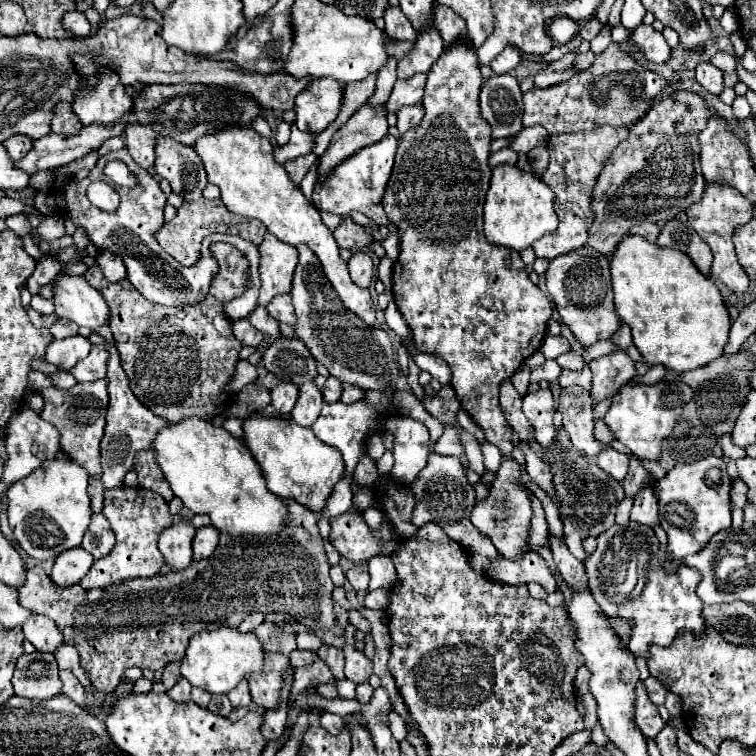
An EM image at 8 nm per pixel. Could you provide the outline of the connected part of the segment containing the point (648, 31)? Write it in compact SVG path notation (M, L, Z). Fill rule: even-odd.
M640 24L630 38L640 46L640 50L644 50L650 62L668 62L672 58L672 48L664 40L662 32L656 32L652 26Z

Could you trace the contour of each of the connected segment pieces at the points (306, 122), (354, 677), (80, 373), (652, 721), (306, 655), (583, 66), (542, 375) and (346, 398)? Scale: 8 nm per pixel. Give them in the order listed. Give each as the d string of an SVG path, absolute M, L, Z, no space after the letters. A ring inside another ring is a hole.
M316 78L296 96L296 126L302 132L320 134L340 114L344 86L334 78Z
M354 626L346 628L346 648L344 648L344 656L346 656L346 678L352 680L354 684L362 684L372 676L372 662L354 648Z
M92 346L90 354L80 360L70 372L78 382L94 382L106 378L106 364L108 364L108 350L104 346Z
M640 682L640 686L636 686L636 724L640 726L642 734L648 740L654 740L658 736L658 732L664 728L664 720L660 718L658 708L650 702L642 682Z
M294 650L294 652L290 654L290 664L292 664L294 668L302 668L302 666L308 666L308 664L312 664L314 660L316 660L316 654L312 654L312 652Z
M592 51L577 55L574 63L570 68L576 68L578 71L587 70L590 68L595 60L595 55Z
M546 360L542 366L538 366L538 368L532 370L530 380L532 382L542 382L542 380L554 382L554 380L558 380L560 372L562 372L562 368L560 368L560 364L556 360Z
M344 384L344 392L342 392L342 402L344 404L352 404L356 400L362 400L366 394L364 388L358 388L358 386L352 386L352 384Z

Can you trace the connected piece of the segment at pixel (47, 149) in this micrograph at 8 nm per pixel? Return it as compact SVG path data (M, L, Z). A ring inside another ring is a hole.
M130 114L122 116L122 118L120 118L118 122L114 122L112 126L102 126L102 124L84 126L84 128L80 130L80 134L76 134L76 136L72 136L72 138L60 138L58 134L50 134L50 136L46 136L46 138L36 140L36 142L32 144L32 150L30 150L22 160L14 162L14 166L16 166L18 170L30 174L30 176L36 174L36 172L40 172L40 170L54 170L54 168L58 168L58 166L64 166L64 164L68 164L68 162L72 162L72 160L78 160L78 158L86 156L86 154L92 152L92 150L98 150L104 140L114 138L114 136L122 136L128 122L130 122Z

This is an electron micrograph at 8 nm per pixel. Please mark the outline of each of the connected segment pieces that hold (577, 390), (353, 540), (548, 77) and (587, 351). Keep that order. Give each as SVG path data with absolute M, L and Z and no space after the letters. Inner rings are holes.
M580 386L562 388L558 396L558 412L564 416L564 430L576 450L588 456L600 454L604 444L594 438L594 418L592 418L592 398L590 392Z
M354 506L330 520L330 542L332 546L348 560L354 562L366 562L372 556L384 554L390 556L400 544L400 538L396 536L392 524L386 520L382 522L380 530L372 530L366 522L362 512L358 512Z
M544 68L542 72L538 72L538 74L534 76L534 84L536 84L538 88L548 88L548 86L558 84L558 82L562 82L562 80L568 80L568 78L570 78L570 76L574 76L574 74L576 74L576 70L552 72L550 68Z
M599 340L591 346L583 346L583 349L583 359L586 363L589 363L591 360L610 354L617 351L619 348L610 340Z

